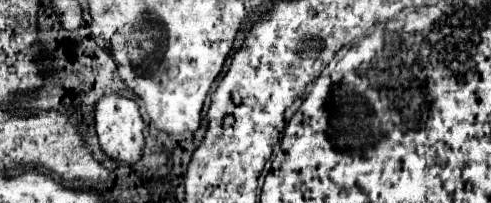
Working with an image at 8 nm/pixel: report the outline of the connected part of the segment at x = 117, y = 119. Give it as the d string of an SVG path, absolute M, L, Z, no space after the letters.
M112 93L98 101L98 105L96 105L96 133L100 139L102 151L110 159L120 161L124 165L136 163L142 157L142 149L144 149L142 129L144 129L144 121L140 117L140 111L138 111L134 99L126 99L126 97Z

